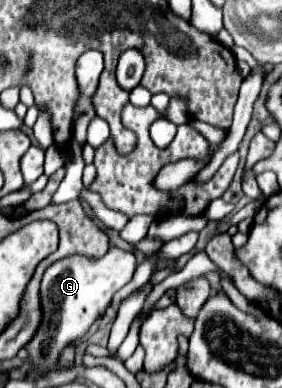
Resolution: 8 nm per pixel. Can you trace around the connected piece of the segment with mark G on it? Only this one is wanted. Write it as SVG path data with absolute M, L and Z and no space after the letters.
M110 248L106 256L92 260L86 256L70 256L64 260L54 262L44 278L42 278L42 310L44 318L42 324L32 338L32 342L26 346L30 352L30 362L36 368L50 368L58 362L60 352L72 344L76 338L84 336L90 328L90 324L104 312L112 300L112 296L132 280L132 274L136 270L136 256L130 250L122 248Z

